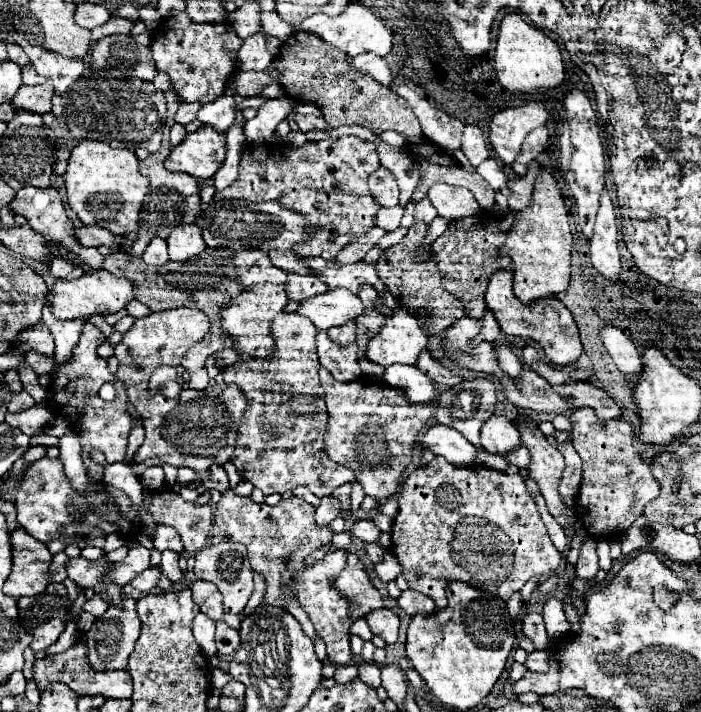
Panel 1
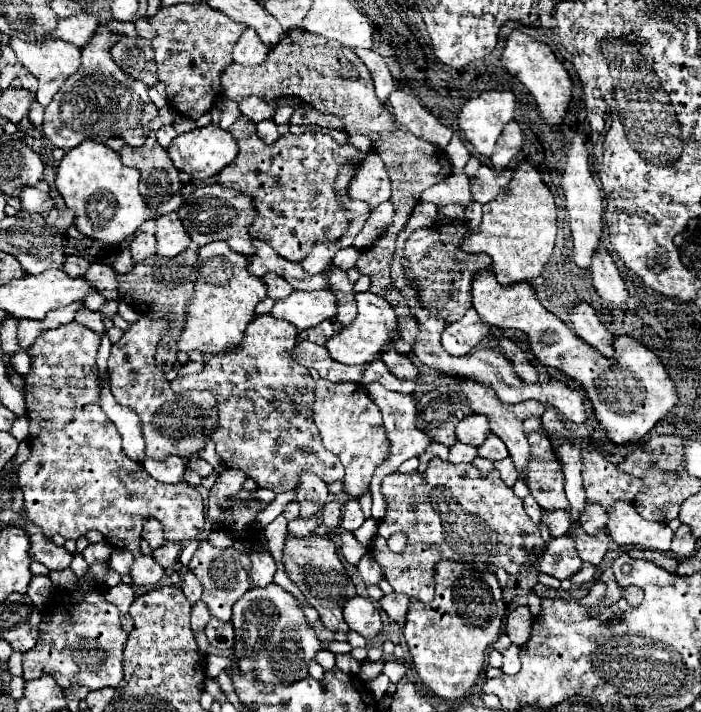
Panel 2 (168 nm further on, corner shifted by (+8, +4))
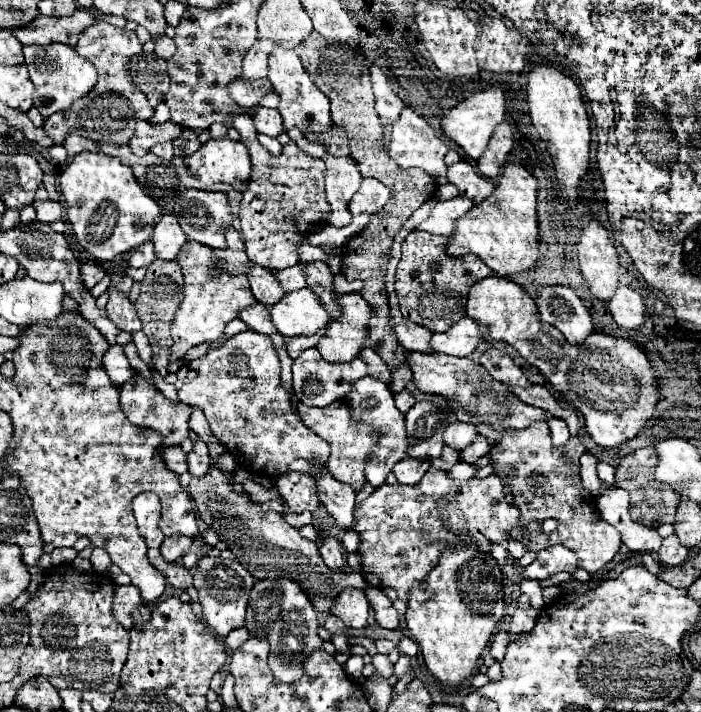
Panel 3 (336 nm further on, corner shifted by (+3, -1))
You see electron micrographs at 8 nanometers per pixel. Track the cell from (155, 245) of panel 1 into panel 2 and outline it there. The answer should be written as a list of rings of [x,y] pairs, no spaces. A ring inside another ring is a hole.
[[[139,233],[133,241],[131,241],[131,257],[135,263],[145,261],[147,257],[155,255],[155,237],[151,233]]]

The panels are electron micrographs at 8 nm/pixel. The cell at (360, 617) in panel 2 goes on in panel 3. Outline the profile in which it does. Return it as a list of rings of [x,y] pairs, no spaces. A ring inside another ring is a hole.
[[[348,588],[338,596],[338,600],[332,606],[332,614],[336,614],[348,628],[362,630],[368,626],[368,600],[362,590]]]

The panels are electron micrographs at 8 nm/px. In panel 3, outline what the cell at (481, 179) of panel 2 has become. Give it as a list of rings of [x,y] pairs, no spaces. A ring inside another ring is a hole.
[[[466,160],[448,168],[448,182],[458,184],[458,188],[462,188],[462,196],[470,198],[474,204],[480,204],[494,192],[492,180],[478,174],[474,166]]]

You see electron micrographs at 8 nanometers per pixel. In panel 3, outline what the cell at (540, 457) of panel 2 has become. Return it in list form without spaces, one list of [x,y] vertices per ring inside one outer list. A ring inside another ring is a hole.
[[[542,420],[542,422],[534,422],[526,430],[506,432],[506,436],[494,444],[494,452],[490,454],[490,460],[496,466],[496,474],[500,478],[510,476],[514,504],[522,512],[522,528],[518,528],[518,532],[514,532],[512,538],[516,540],[526,538],[524,526],[530,520],[542,522],[546,518],[556,518],[558,528],[550,536],[538,530],[532,536],[528,536],[524,544],[528,544],[528,548],[534,552],[540,552],[554,544],[562,544],[572,552],[576,552],[580,568],[584,568],[590,574],[596,574],[616,556],[616,552],[622,546],[622,540],[618,536],[618,530],[606,524],[598,516],[598,510],[594,508],[596,498],[584,490],[580,474],[572,470],[562,458],[562,454],[568,454],[574,458],[574,462],[579,462],[580,456],[586,451],[586,447],[577,436],[573,436],[562,450],[552,448],[548,422]]]

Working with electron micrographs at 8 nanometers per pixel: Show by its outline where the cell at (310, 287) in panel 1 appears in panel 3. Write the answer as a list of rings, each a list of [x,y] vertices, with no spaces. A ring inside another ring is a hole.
[[[254,266],[248,272],[248,278],[250,278],[250,288],[252,288],[256,300],[266,304],[266,306],[276,304],[286,294],[284,288],[280,286],[278,278],[272,272],[268,272],[266,268],[262,268],[262,266]]]

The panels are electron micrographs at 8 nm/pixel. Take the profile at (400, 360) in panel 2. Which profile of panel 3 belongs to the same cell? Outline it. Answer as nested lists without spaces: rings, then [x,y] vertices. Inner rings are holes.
[[[362,348],[362,360],[366,360],[366,364],[370,366],[370,376],[390,384],[392,382],[392,370],[386,362],[382,362],[382,358],[372,350],[372,348]]]

